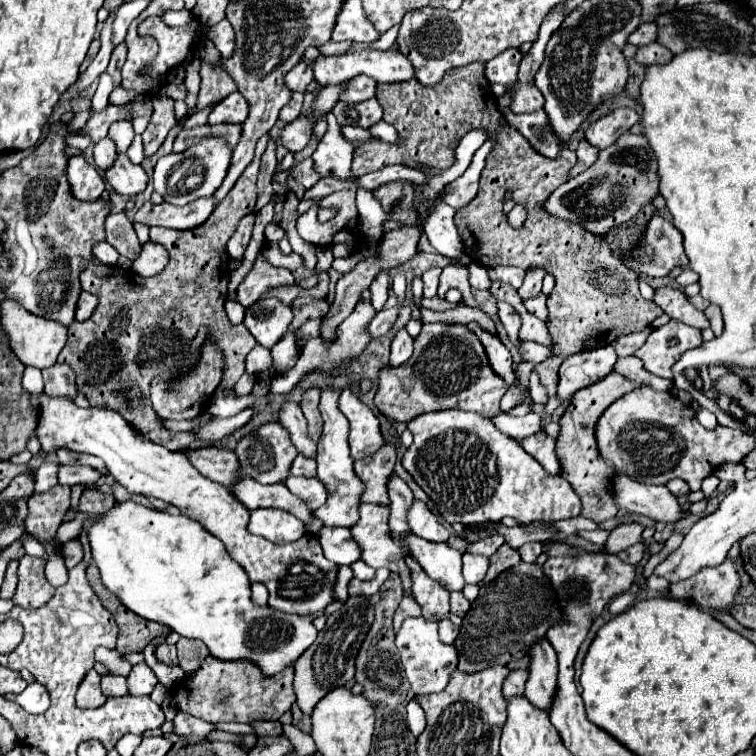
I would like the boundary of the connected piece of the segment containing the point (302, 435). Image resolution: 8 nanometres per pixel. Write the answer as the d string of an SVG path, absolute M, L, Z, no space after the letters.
M285 402L281 410L281 426L289 430L291 440L297 448L297 452L305 458L317 456L317 442L311 442L307 436L307 420L301 412L301 408L295 402Z

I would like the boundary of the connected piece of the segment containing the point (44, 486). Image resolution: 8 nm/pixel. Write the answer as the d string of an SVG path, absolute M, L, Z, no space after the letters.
M45 460L45 462L39 466L37 474L35 474L35 490L39 490L39 492L45 492L45 490L53 488L53 486L57 484L57 478L55 478L55 474L57 474L57 468L59 468L59 462Z

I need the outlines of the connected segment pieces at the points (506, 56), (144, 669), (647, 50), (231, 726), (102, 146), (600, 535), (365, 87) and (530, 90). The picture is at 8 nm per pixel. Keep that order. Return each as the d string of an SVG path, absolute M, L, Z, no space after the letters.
M509 48L509 50L501 52L501 56L487 62L487 68L485 68L487 78L491 82L499 82L503 86L515 86L521 58L523 58L523 54L515 48Z
M143 662L143 664L137 664L133 666L129 678L127 678L127 684L129 684L129 694L133 696L143 696L143 694L151 694L155 684L157 684L157 676L153 674L153 670Z
M651 44L651 46L645 46L645 48L639 48L635 60L645 64L645 66L651 66L651 64L667 64L671 62L673 54L661 46L661 44Z
M228 722L228 723L215 723L218 730L230 732L233 734L255 734L253 729L249 724L237 723L237 722Z
M103 138L99 144L95 144L93 154L95 154L95 166L99 170L103 170L103 172L109 170L113 166L113 162L115 162L115 156L117 156L113 140L111 138Z
M605 530L581 532L579 536L581 536L581 538L585 538L585 540L589 540L589 542L593 542L593 544L597 544L597 546L601 546L601 548L605 548L605 544L607 544L607 538L609 538L609 534L607 534Z
M357 76L357 78L349 80L349 88L341 94L341 100L347 104L365 102L375 96L375 86L377 86L377 82L369 80L369 76Z
M531 82L531 84L515 86L515 90L513 90L513 100L511 100L513 112L519 112L519 114L535 112L535 110L541 108L543 104L545 104L545 98L543 98L543 94L539 92L539 88L537 88L533 82Z

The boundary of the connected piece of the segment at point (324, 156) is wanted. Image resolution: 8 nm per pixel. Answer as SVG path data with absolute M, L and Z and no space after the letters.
M332 111L327 116L327 132L317 144L313 152L313 166L321 178L331 176L340 180L351 180L355 176L351 172L354 147L343 136L339 122L335 120Z

